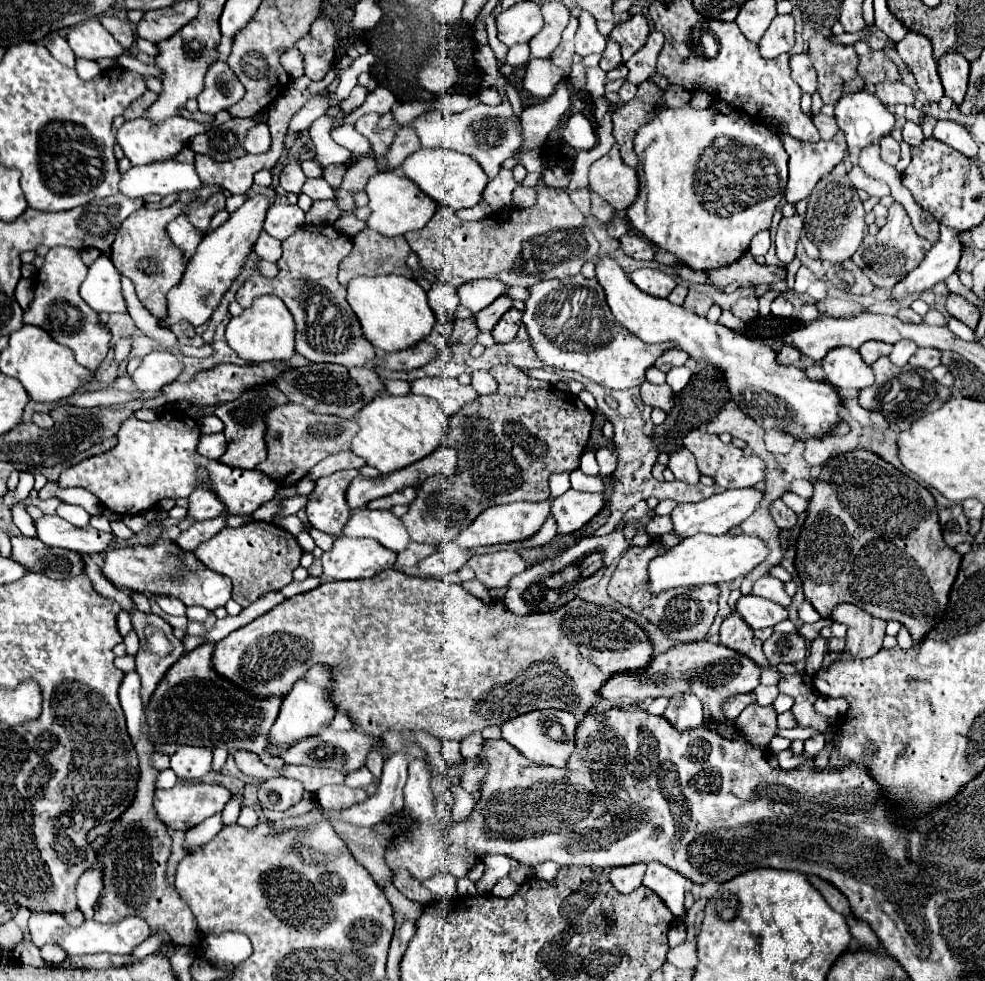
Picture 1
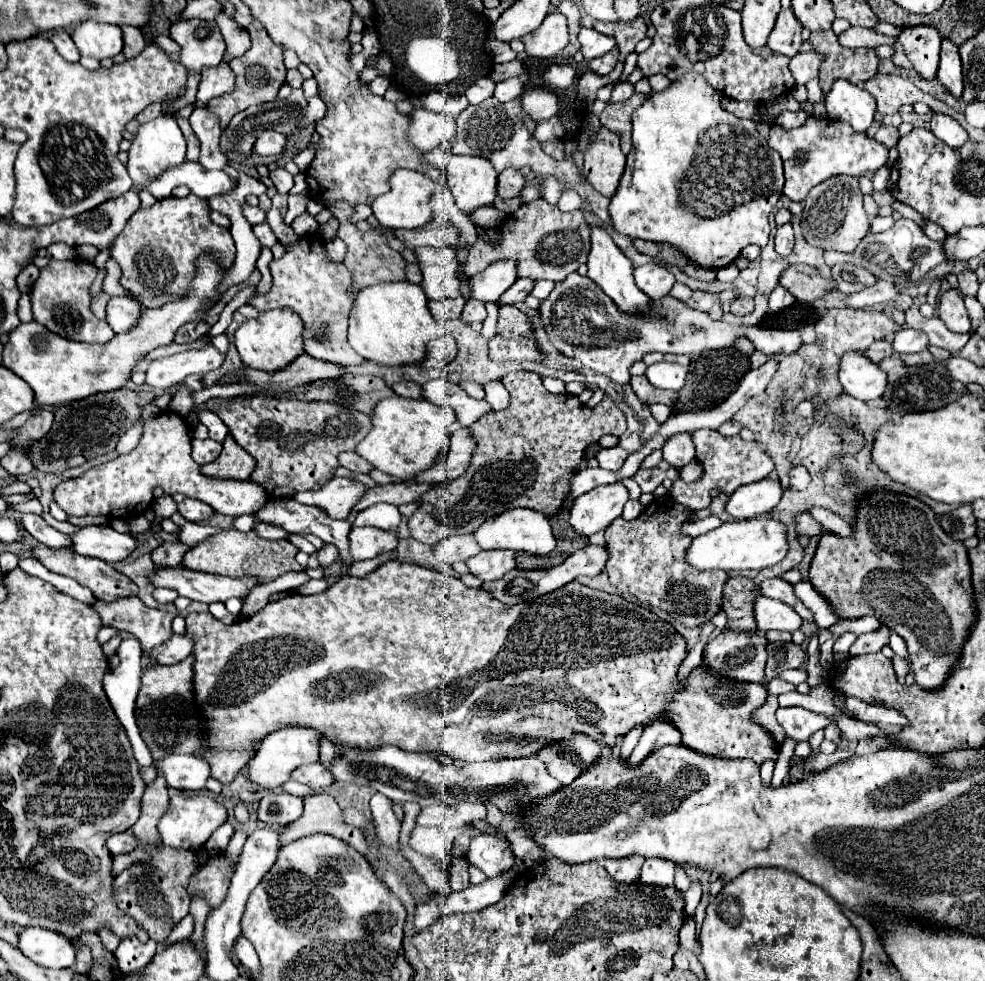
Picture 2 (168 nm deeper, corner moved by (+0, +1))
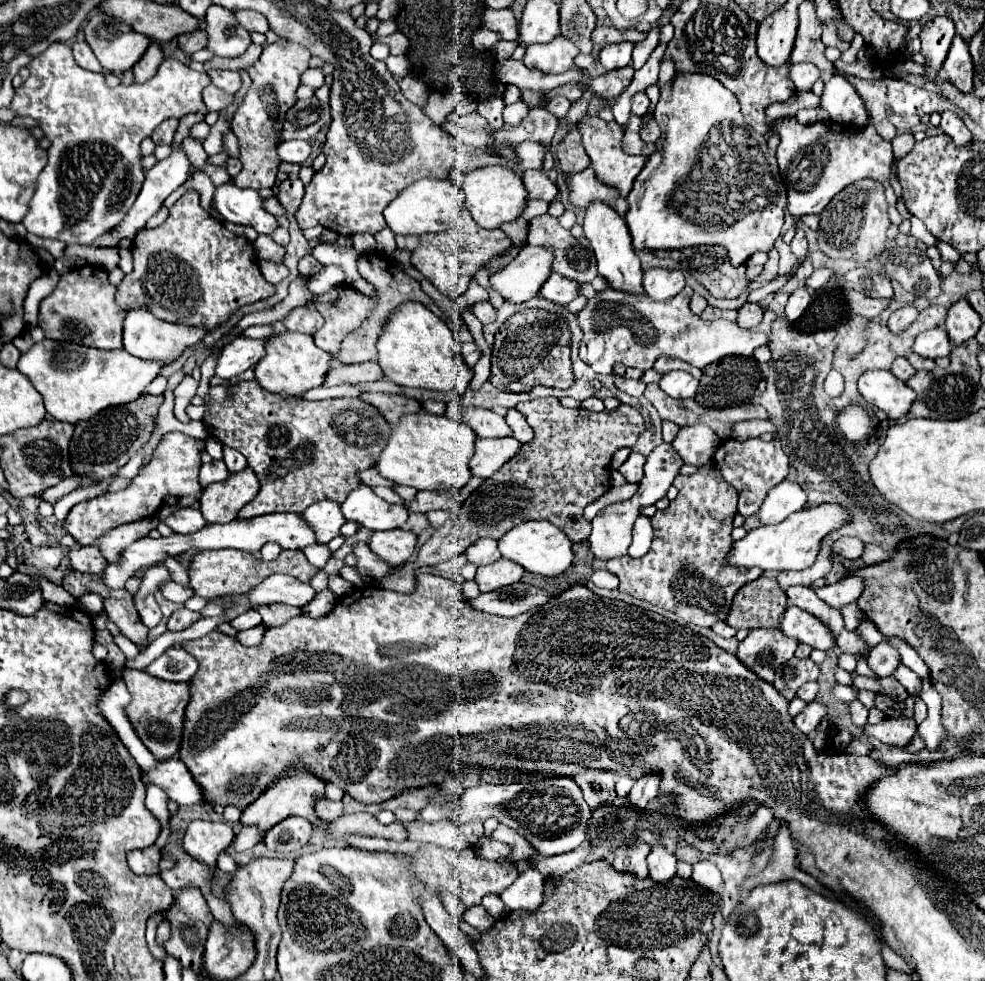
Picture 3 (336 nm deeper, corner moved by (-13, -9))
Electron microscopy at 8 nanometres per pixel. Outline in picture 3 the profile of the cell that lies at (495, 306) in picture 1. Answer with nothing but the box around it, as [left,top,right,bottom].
[540,274,578,304]

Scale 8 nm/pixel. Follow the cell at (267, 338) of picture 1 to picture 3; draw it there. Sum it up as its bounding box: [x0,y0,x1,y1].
[254,332,332,396]

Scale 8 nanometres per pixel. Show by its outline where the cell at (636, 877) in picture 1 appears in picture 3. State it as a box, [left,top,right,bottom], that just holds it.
[610,842,650,878]

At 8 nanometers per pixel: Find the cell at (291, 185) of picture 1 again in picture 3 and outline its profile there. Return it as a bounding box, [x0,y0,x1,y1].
[278,178,304,214]

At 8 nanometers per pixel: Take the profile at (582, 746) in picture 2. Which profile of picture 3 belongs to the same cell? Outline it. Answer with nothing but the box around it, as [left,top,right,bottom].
[574,770,618,808]

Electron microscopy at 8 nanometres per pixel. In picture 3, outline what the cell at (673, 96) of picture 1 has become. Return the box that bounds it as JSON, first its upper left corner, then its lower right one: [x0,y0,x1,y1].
[658,60,676,86]

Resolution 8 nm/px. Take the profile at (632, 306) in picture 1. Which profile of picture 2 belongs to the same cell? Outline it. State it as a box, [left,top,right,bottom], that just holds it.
[587,224,649,312]

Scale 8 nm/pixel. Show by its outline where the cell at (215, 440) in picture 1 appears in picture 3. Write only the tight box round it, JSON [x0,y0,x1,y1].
[200,460,228,488]

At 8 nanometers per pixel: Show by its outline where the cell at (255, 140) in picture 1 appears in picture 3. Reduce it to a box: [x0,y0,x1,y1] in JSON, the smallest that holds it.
[278,140,310,164]

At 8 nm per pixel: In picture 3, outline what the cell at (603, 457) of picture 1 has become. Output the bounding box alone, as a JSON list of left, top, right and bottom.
[618,454,646,482]

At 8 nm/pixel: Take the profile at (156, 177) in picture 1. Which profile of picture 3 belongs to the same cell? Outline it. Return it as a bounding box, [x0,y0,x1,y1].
[214,182,276,234]

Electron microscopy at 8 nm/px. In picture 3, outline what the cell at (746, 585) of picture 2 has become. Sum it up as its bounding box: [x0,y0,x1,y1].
[726,576,786,628]

